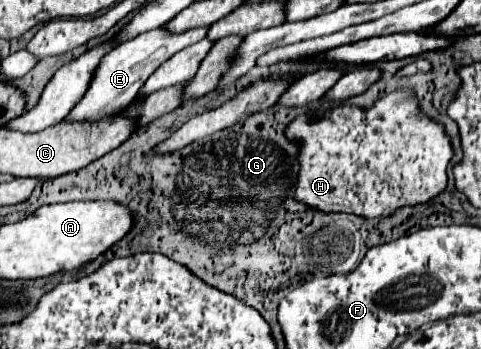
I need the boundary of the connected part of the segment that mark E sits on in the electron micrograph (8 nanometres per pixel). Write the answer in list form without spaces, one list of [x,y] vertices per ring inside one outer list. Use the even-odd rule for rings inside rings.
[[[159,26],[155,30],[147,30],[123,44],[119,44],[111,54],[107,54],[101,64],[95,70],[95,76],[91,80],[91,86],[87,90],[87,94],[83,96],[83,100],[69,112],[67,120],[97,120],[101,116],[113,114],[115,110],[123,110],[127,108],[135,94],[139,94],[143,82],[165,62],[169,60],[175,52],[179,52],[185,46],[191,46],[195,42],[199,42],[201,38],[207,36],[209,26],[203,28],[193,28],[193,30],[185,30],[185,32],[171,32],[165,26]]]

